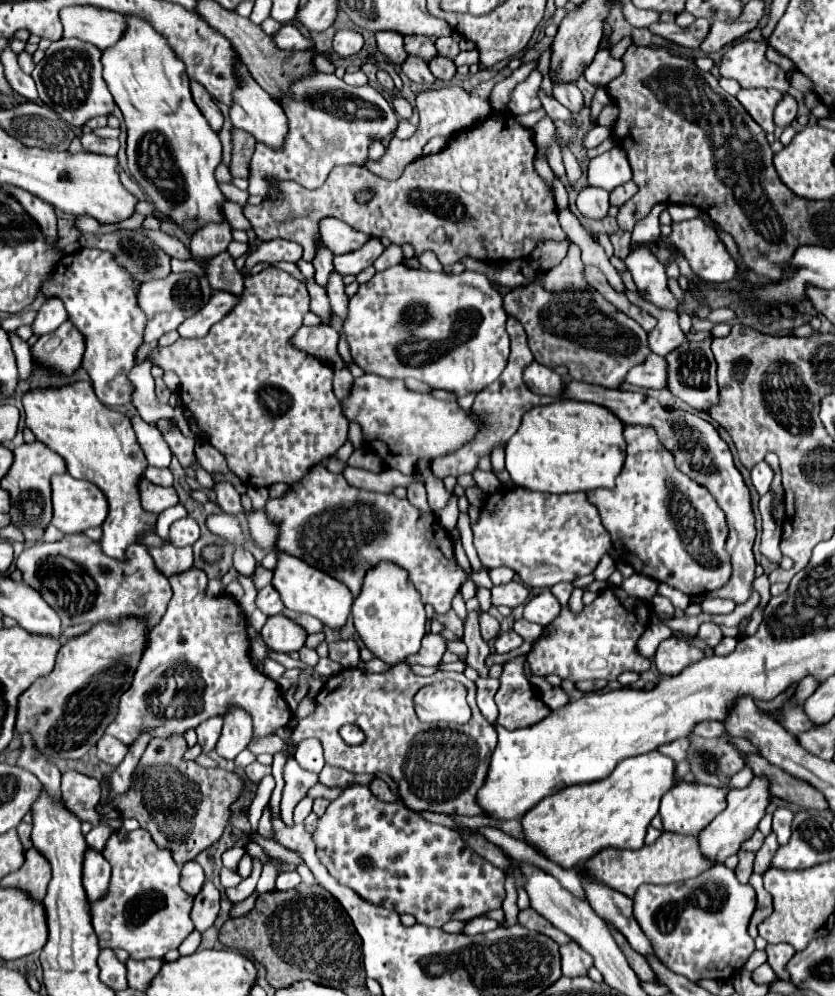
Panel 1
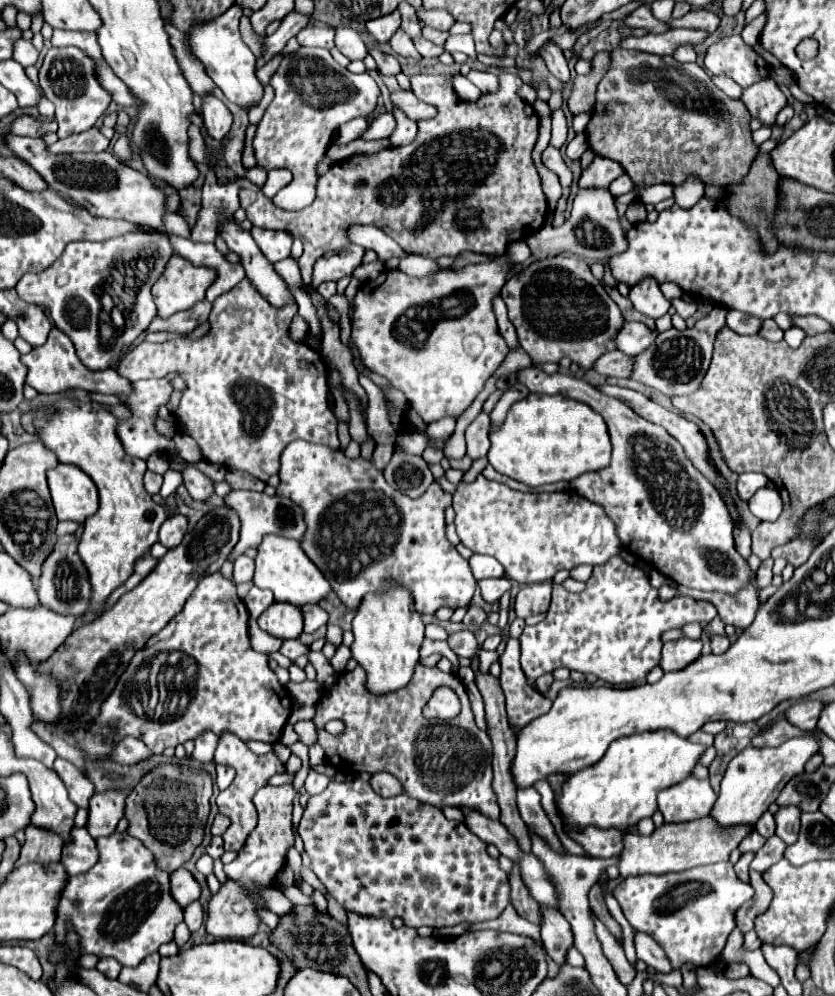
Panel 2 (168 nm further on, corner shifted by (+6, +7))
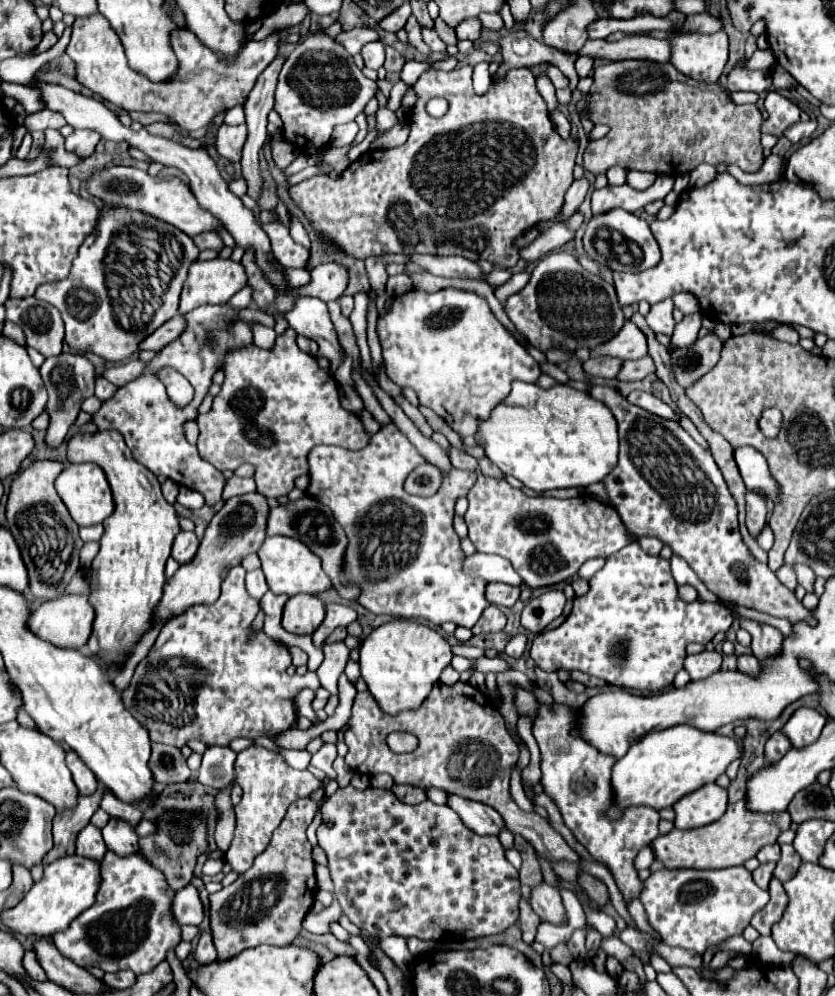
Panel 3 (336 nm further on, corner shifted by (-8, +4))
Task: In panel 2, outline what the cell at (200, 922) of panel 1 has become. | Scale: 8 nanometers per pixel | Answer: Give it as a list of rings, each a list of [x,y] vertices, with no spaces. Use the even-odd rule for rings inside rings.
[[[198,901],[184,909],[184,923],[188,925],[190,933],[194,933],[204,923],[204,913],[202,913],[202,907],[200,907]]]

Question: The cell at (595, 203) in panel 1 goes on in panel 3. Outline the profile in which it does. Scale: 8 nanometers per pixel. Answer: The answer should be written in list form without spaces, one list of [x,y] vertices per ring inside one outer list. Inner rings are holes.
[[[622,208],[608,210],[604,214],[592,216],[586,224],[586,232],[582,236],[582,244],[586,254],[598,262],[602,268],[610,270],[646,270],[658,264],[660,250],[658,244],[646,224],[646,220],[638,218],[632,212],[626,212]]]

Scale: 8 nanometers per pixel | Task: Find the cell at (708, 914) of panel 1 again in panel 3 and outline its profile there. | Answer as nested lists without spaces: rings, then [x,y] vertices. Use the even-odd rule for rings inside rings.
[[[744,866],[722,868],[722,870],[666,870],[664,868],[658,872],[652,872],[644,880],[640,902],[646,910],[648,924],[660,934],[664,944],[692,950],[696,954],[704,954],[708,948],[720,946],[728,938],[742,934],[750,918],[768,904],[768,892],[754,884],[752,874]]]

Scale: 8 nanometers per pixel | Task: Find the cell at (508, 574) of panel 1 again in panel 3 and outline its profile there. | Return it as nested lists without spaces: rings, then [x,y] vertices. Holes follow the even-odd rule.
[[[478,552],[474,556],[468,556],[464,566],[470,576],[480,576],[486,582],[506,582],[506,584],[514,584],[514,586],[522,584],[516,570],[502,556],[490,556],[490,554]]]

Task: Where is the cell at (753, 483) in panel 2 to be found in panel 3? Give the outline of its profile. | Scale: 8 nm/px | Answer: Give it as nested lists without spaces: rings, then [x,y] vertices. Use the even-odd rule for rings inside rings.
[[[752,490],[746,492],[746,526],[752,536],[756,536],[758,530],[762,530],[762,526],[766,524],[766,512],[768,512],[766,504],[768,502],[764,496]]]

